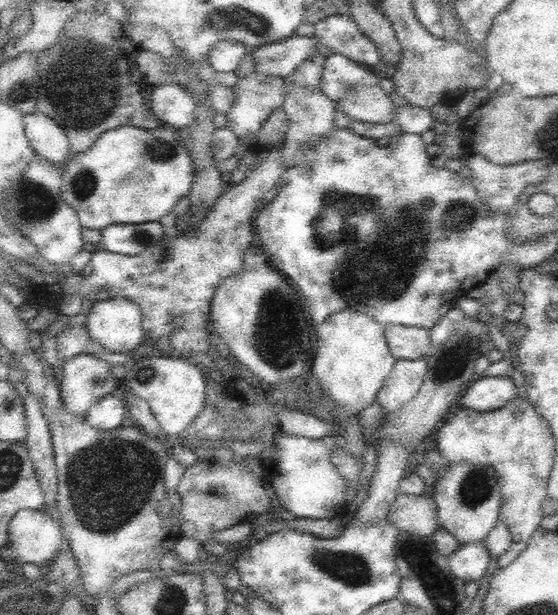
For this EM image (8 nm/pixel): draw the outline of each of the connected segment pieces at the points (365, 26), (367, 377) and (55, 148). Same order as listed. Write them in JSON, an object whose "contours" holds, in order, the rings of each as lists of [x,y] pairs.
{"contours":[[[[349,2],[342,8],[346,14],[350,14],[357,27],[378,48],[380,61],[387,67],[394,67],[402,57],[400,43],[395,35],[392,23],[386,18],[374,4],[363,2]]],[[[346,310],[316,325],[315,330],[318,347],[311,371],[322,389],[322,396],[337,408],[360,414],[377,399],[397,361],[385,341],[384,327],[362,312]]],[[[41,110],[23,117],[25,136],[40,159],[64,163],[72,154],[66,133]]]]}

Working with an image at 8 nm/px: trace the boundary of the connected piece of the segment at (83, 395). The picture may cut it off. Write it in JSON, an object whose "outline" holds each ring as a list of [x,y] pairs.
{"outline":[[[78,354],[63,365],[63,378],[60,382],[60,397],[63,410],[74,418],[85,418],[89,407],[98,400],[119,392],[121,378],[113,376],[112,366],[92,354]]]}

